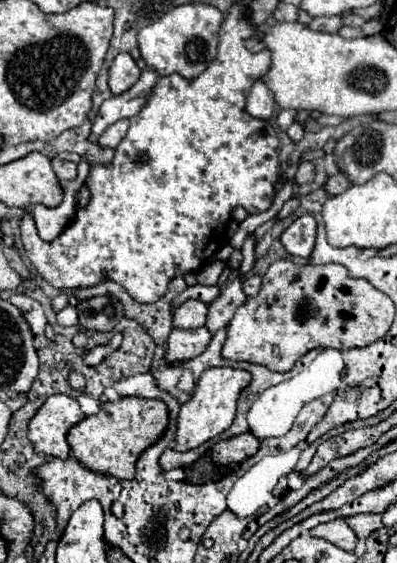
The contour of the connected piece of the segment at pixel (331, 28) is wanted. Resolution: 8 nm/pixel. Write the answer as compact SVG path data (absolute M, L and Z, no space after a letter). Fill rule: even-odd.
M320 16L310 22L312 30L320 32L338 32L342 28L342 18L340 16Z

